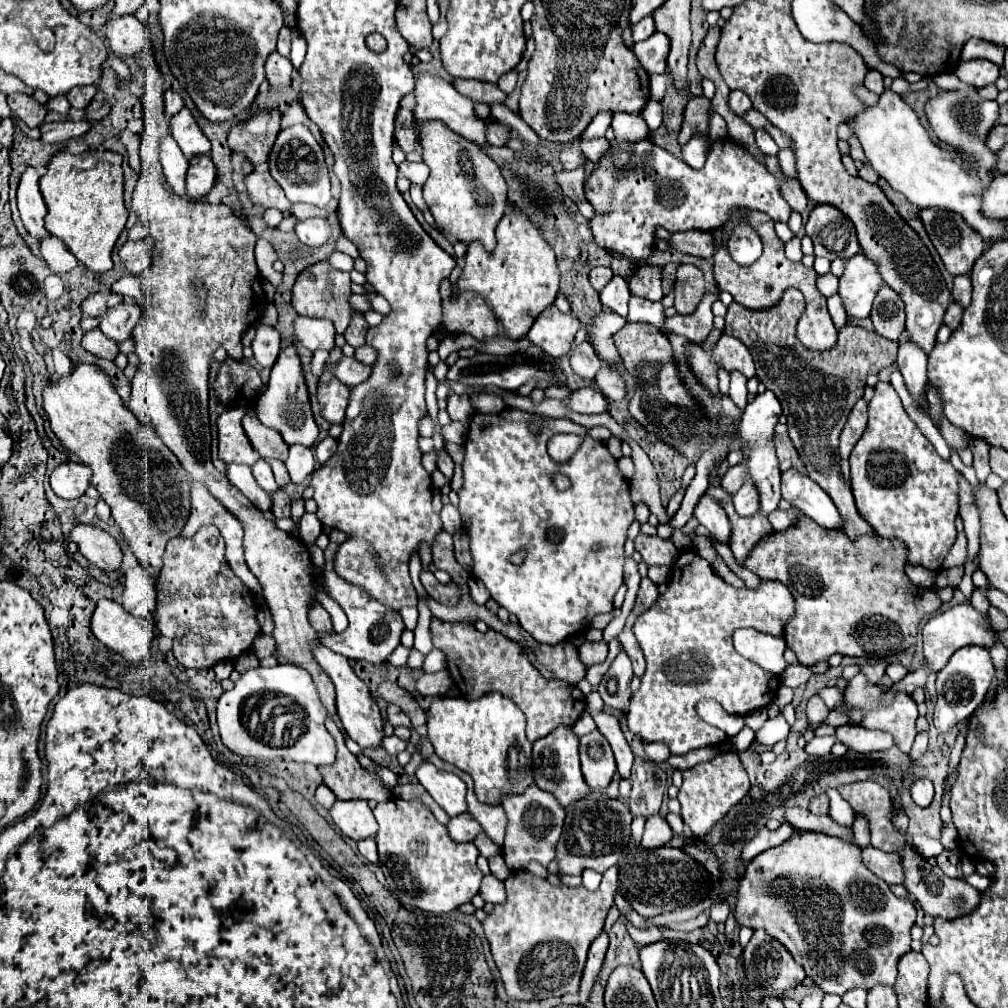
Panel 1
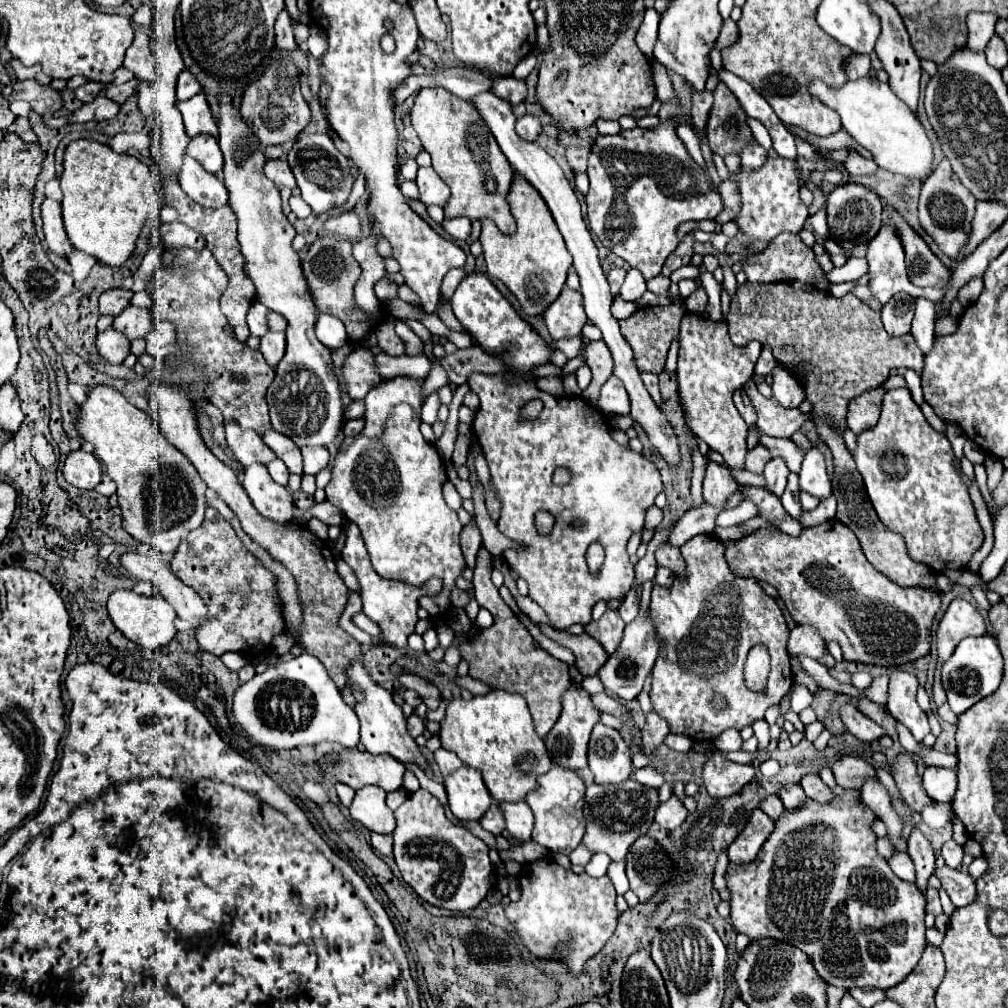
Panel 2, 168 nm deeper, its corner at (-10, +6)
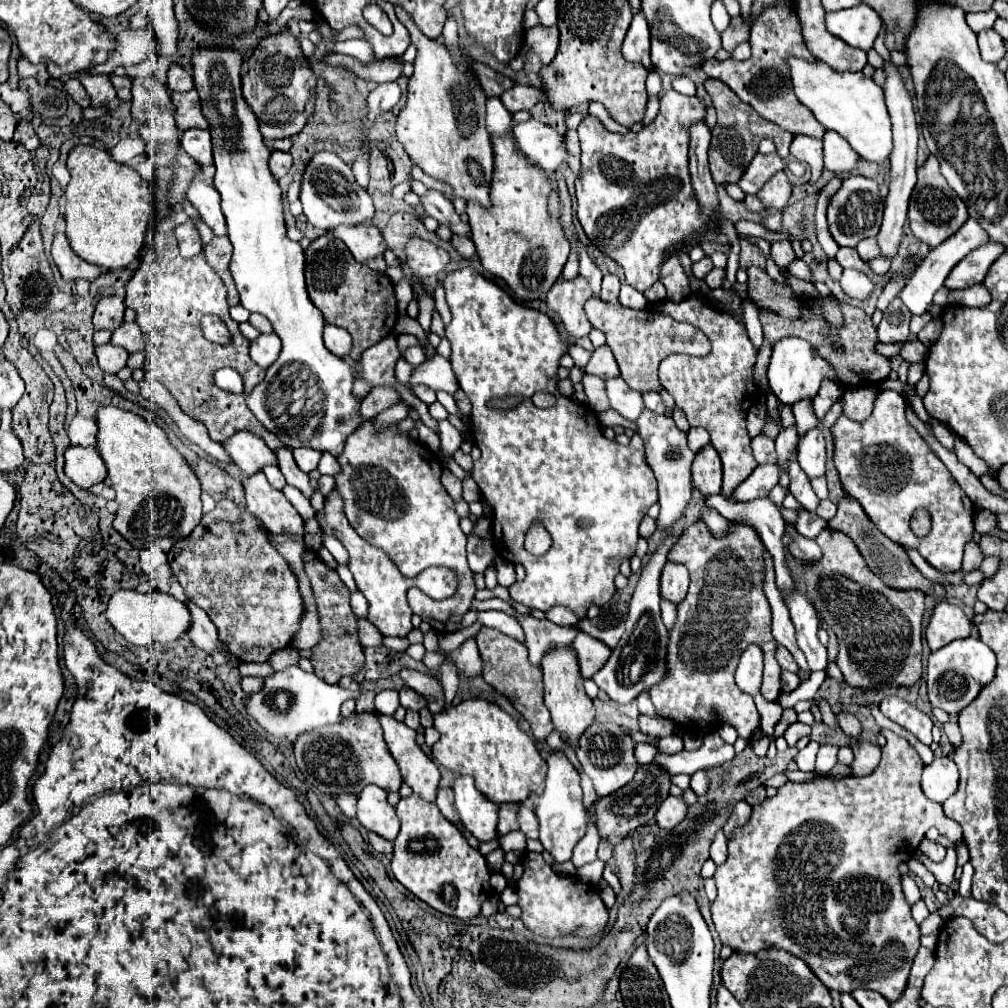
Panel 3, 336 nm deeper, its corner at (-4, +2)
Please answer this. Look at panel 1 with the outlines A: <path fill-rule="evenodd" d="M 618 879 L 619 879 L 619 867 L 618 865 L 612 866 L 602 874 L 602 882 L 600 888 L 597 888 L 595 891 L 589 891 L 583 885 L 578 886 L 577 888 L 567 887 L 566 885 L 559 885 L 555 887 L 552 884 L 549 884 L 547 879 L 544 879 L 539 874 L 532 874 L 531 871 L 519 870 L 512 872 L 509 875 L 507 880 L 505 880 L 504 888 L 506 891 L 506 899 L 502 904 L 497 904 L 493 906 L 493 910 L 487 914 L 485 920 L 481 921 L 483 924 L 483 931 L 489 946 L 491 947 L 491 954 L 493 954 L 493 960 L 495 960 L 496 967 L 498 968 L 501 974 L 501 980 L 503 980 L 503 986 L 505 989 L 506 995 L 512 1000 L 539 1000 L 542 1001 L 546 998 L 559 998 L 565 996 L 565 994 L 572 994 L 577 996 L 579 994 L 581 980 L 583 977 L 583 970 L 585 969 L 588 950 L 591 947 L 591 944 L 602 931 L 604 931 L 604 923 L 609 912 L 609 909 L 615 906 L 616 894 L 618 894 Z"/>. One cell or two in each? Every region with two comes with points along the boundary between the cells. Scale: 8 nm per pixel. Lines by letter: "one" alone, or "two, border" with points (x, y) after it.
A: one

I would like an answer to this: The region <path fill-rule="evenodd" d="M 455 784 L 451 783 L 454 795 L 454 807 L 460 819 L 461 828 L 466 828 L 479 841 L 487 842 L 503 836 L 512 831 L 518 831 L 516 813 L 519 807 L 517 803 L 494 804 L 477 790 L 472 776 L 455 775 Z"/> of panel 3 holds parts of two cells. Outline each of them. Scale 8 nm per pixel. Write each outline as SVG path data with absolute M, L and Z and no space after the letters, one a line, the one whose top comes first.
M455 775L455 784L451 783L454 795L454 807L460 819L461 828L466 828L479 841L487 842L498 839L496 834L499 805L494 804L488 798L477 790L472 776Z
M503 803L499 805L496 834L498 837L512 831L518 831L516 813L519 804Z

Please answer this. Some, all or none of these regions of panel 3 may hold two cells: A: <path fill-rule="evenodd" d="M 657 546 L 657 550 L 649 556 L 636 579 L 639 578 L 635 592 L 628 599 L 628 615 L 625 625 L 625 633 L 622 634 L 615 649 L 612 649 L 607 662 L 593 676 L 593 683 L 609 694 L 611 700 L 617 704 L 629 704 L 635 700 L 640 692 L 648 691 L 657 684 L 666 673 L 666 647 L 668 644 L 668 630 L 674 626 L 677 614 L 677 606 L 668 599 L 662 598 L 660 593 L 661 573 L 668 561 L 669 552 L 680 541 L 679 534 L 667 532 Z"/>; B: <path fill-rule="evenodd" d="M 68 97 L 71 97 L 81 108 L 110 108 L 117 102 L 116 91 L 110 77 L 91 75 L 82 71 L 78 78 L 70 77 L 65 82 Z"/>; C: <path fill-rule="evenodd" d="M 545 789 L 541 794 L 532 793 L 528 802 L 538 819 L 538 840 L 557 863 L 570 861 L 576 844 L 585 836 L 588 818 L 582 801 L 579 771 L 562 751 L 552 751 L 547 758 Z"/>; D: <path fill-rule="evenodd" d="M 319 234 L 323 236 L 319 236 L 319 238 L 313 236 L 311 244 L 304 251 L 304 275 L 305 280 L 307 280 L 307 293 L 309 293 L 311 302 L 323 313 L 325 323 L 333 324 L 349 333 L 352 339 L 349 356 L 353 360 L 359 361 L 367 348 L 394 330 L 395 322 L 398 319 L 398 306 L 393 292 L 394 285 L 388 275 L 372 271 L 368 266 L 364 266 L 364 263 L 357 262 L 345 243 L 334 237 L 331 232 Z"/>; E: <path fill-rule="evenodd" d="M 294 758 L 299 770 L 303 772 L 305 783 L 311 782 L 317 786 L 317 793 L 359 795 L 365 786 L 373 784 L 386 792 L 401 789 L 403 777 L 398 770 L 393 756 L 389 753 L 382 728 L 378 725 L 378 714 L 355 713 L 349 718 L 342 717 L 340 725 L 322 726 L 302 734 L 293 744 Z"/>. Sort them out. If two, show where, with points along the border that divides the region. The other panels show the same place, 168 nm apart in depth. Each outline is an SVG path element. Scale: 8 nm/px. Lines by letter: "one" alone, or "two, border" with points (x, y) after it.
A: two, border (662, 598), (659, 601), (659, 611), (661, 620), (668, 629)
B: two, border (79, 78), (88, 96), (90, 105)
C: one
D: one
E: one

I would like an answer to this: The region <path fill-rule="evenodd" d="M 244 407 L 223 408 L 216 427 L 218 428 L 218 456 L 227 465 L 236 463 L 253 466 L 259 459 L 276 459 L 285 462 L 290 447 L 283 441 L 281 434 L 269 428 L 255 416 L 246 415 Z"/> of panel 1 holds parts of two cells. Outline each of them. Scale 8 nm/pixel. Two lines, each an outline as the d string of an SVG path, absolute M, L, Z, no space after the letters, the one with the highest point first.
M244 407L223 408L218 416L218 456L227 465L236 463L250 467L261 459L243 429L242 418L246 416L245 411Z
M249 415L242 418L242 425L250 444L259 453L261 459L285 462L290 447L277 430L265 426L257 417Z

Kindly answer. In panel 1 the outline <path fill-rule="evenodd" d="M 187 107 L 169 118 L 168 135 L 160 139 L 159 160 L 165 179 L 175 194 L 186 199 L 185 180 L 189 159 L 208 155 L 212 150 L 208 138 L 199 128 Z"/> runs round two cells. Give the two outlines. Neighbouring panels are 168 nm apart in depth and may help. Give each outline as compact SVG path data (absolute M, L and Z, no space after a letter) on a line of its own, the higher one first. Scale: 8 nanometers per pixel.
M183 107L175 116L169 118L169 130L172 131L173 138L179 144L183 155L188 159L208 155L212 150L208 138L195 120L187 107Z
M172 131L160 139L159 160L165 179L175 194L186 199L185 180L189 159L185 158L179 144L174 140Z

